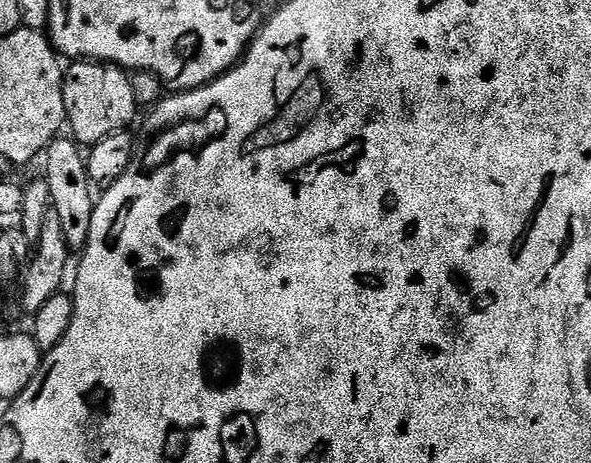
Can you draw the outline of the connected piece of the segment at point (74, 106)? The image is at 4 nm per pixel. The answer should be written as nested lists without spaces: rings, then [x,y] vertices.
[[[71,62],[62,76],[62,88],[64,89],[64,109],[69,134],[82,145],[93,145],[96,141],[108,137],[108,133],[127,130],[131,126],[129,123],[133,121],[134,114],[139,114],[140,111],[136,97],[132,97],[130,75],[123,68],[115,67],[113,63]]]

